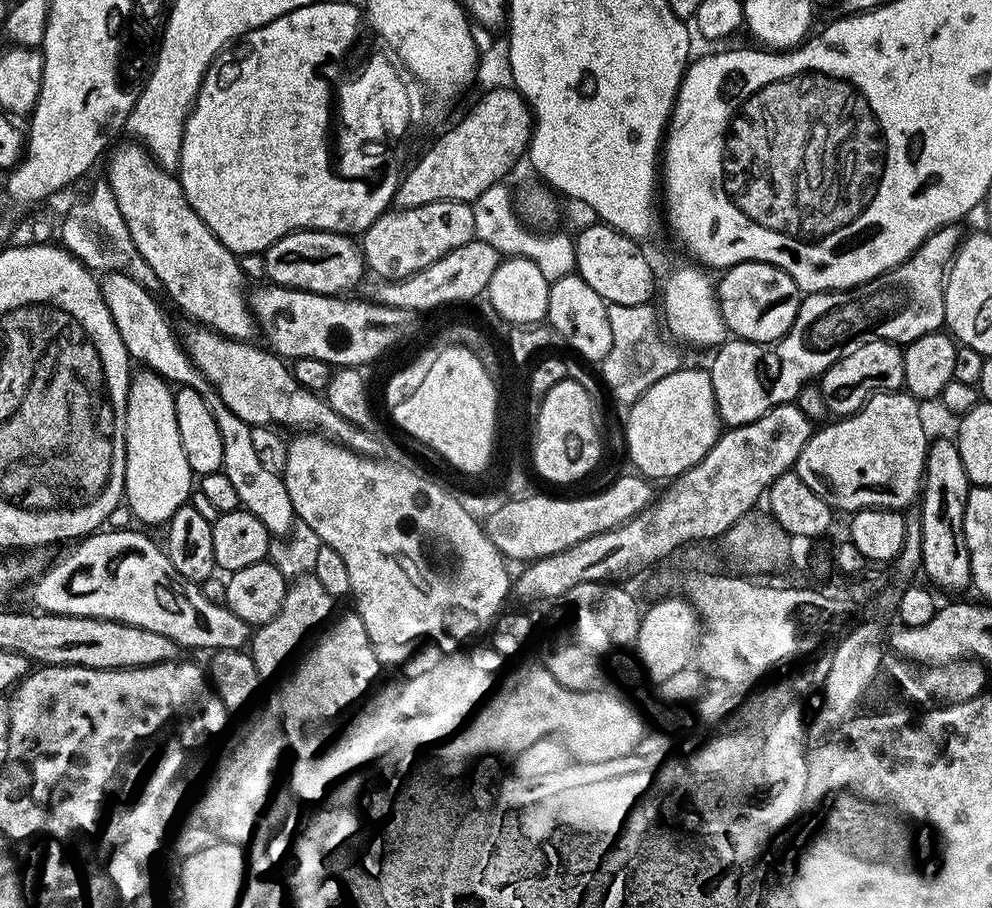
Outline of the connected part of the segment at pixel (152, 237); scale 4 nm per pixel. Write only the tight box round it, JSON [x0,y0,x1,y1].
[106,142,258,341]

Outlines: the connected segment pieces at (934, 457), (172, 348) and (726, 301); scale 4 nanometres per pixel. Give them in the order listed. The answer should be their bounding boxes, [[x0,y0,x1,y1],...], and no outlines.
[[918,439,972,592],[102,270,209,390],[715,260,802,346]]

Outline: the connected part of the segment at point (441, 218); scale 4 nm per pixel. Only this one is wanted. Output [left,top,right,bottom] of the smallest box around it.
[362,200,474,280]

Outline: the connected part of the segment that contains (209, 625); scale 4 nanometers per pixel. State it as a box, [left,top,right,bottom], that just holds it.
[32,528,252,652]

